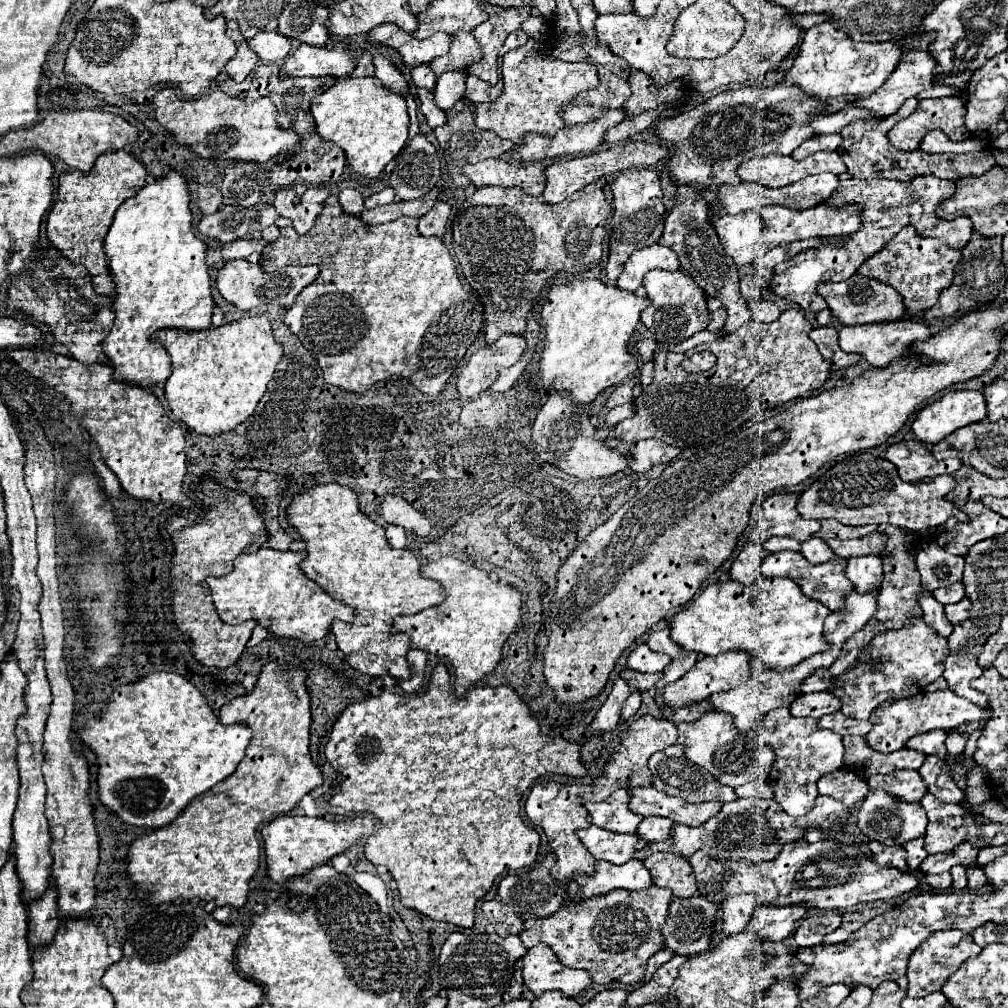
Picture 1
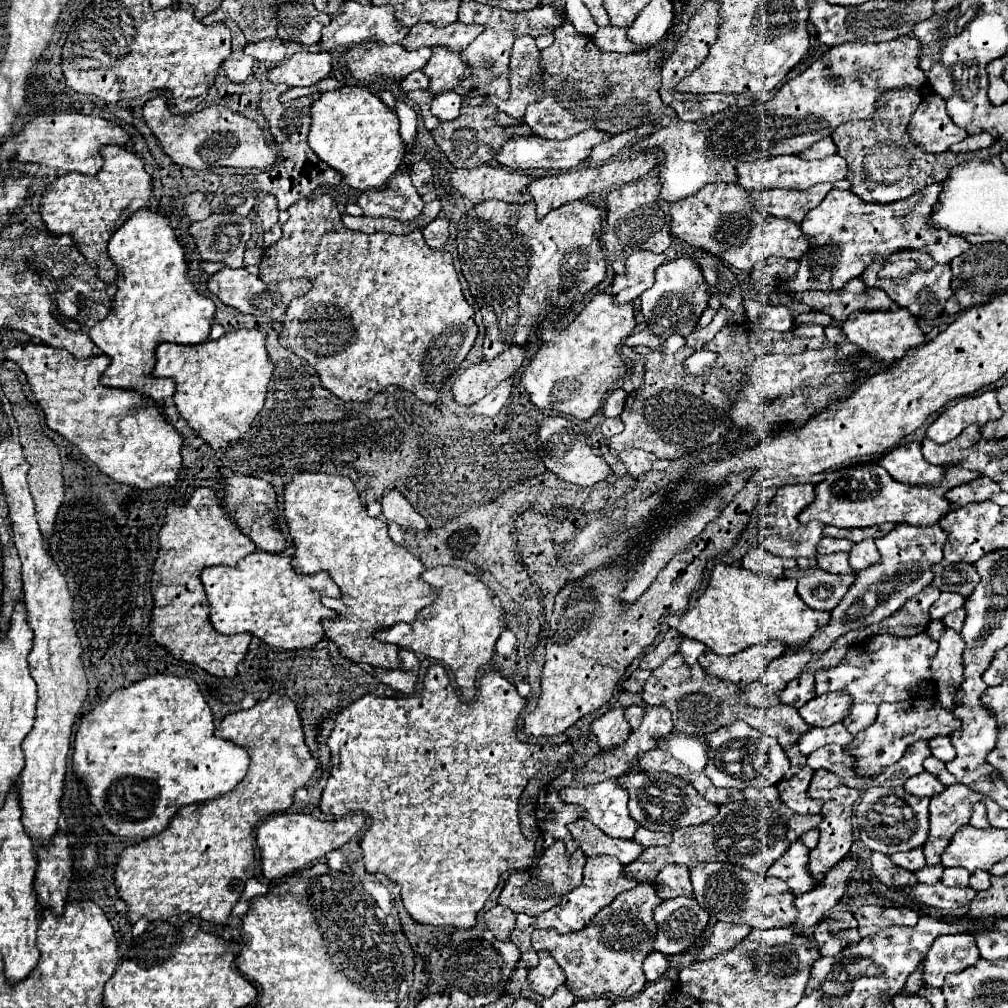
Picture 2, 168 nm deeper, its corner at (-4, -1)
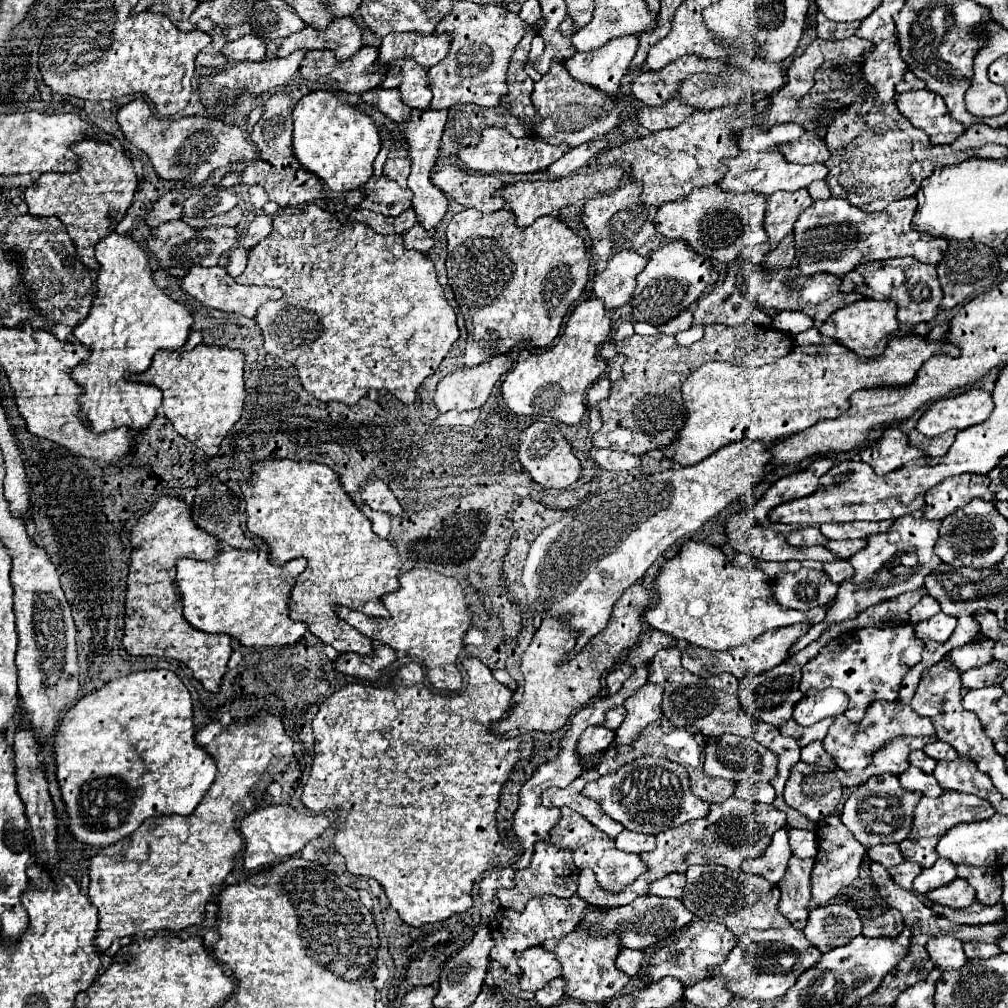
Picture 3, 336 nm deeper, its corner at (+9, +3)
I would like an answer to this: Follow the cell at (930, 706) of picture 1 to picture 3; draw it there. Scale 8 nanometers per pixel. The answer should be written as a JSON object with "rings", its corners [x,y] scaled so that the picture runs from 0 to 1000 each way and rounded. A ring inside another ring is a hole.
{"rings":[[[866,696],[860,702],[860,708],[852,718],[842,716],[838,710],[828,712],[820,732],[816,734],[816,740],[828,752],[830,760],[846,770],[846,768],[854,768],[860,762],[860,758],[864,758],[868,744],[878,740],[878,736],[882,736],[882,732],[924,730],[924,728],[928,728],[928,720],[924,720],[924,712],[912,710],[904,700],[900,700],[896,696]]]}

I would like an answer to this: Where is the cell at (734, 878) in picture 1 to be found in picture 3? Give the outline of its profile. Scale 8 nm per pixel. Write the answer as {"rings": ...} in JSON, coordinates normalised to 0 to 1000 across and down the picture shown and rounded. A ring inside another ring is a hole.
{"rings":[[[684,859],[682,879],[676,893],[680,901],[691,911],[719,917],[729,929],[735,929],[739,923],[763,923],[785,919],[785,915],[771,903],[773,881],[769,877],[741,865],[721,863],[717,859]]]}

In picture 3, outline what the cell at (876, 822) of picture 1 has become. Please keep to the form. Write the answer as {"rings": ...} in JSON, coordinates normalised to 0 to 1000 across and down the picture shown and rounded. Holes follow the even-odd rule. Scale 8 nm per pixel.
{"rings":[[[888,768],[864,770],[858,778],[854,778],[838,796],[834,813],[846,825],[846,829],[858,839],[868,839],[876,835],[896,835],[904,823],[904,810],[912,796],[912,786],[900,786],[894,782],[892,772]]]}

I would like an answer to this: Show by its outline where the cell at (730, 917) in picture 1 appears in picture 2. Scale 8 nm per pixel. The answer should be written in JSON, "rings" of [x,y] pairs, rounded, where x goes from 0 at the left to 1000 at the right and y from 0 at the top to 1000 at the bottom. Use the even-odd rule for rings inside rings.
{"rings":[[[710,915],[710,919],[706,921],[706,929],[698,937],[698,940],[692,946],[692,950],[698,952],[698,950],[706,950],[706,946],[722,944],[722,940],[726,940],[730,935],[734,935],[742,925],[744,925],[744,919],[742,917]]]}

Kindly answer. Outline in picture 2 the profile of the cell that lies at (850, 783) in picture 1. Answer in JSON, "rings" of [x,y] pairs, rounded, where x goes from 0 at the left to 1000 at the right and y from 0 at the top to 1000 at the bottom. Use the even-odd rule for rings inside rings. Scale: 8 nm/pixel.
{"rings":[[[813,762],[808,766],[802,788],[806,788],[806,792],[817,794],[817,804],[815,804],[817,815],[813,817],[813,835],[804,845],[804,855],[802,855],[802,861],[808,865],[810,875],[815,875],[815,867],[821,861],[829,859],[843,845],[843,839],[845,839],[845,802],[853,790],[853,786],[849,782],[841,782],[827,766]]]}

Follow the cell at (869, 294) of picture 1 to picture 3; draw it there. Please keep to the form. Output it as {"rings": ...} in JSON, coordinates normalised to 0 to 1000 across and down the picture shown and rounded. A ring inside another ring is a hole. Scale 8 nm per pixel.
{"rings":[[[743,258],[737,260],[737,274],[739,274],[739,294],[745,300],[751,300],[757,306],[769,306],[769,308],[787,308],[797,310],[803,315],[811,319],[818,319],[828,308],[852,298],[852,292],[836,292],[832,290],[832,276],[826,272],[811,270],[811,272],[797,272],[791,264],[773,266],[771,270],[759,272],[753,262],[747,262]]]}

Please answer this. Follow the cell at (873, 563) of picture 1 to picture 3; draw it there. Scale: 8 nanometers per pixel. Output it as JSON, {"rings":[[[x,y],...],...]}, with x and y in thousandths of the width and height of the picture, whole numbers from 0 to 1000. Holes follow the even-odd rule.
{"rings":[[[822,536],[820,538],[820,544],[836,554],[844,554],[846,550],[850,550],[858,542],[860,542],[858,536]]]}

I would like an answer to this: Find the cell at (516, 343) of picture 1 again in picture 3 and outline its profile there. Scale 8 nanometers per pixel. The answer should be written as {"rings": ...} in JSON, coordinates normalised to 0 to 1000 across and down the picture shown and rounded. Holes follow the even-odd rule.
{"rings":[[[491,353],[485,359],[479,359],[471,365],[457,365],[445,373],[441,373],[432,389],[432,405],[441,411],[445,407],[453,407],[449,405],[449,397],[455,399],[455,403],[459,399],[467,401],[469,405],[477,405],[479,399],[485,397],[487,387],[491,383],[491,379],[503,369],[507,367],[509,359],[505,357],[505,353]]]}

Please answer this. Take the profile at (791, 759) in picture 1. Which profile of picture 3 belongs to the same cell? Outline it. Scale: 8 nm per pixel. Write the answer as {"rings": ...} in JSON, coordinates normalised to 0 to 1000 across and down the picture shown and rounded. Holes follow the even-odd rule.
{"rings":[[[666,643],[666,645],[654,645],[654,649],[650,649],[650,653],[646,655],[644,677],[656,679],[660,683],[658,698],[656,698],[658,710],[664,712],[670,720],[689,720],[699,730],[715,730],[715,728],[745,730],[751,736],[755,736],[759,742],[769,746],[773,750],[773,768],[765,776],[769,780],[769,786],[771,786],[771,794],[767,800],[781,808],[781,817],[785,821],[809,823],[809,817],[801,810],[793,808],[789,802],[781,800],[777,794],[777,782],[779,782],[779,776],[783,772],[783,764],[793,754],[793,744],[795,744],[793,738],[787,732],[775,730],[769,720],[761,720],[761,716],[749,716],[749,712],[741,712],[741,708],[737,708],[737,702],[733,700],[733,687],[731,687],[733,677],[729,671],[713,669],[713,671],[701,673],[701,675],[693,673],[676,661],[674,643]]]}

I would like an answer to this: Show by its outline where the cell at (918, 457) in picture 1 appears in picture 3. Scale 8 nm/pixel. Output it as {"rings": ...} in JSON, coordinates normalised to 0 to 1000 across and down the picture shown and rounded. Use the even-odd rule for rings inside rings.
{"rings":[[[880,425],[868,440],[854,446],[854,456],[860,458],[872,472],[882,470],[914,452],[918,450],[912,444],[902,442],[900,433],[892,425]]]}

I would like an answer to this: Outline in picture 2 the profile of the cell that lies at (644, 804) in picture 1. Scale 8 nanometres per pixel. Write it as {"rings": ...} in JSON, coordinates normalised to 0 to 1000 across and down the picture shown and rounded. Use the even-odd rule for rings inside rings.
{"rings":[[[635,766],[635,768],[619,768],[613,772],[615,780],[625,788],[623,804],[625,810],[639,821],[669,825],[677,819],[692,819],[702,815],[712,808],[712,800],[694,792],[694,788],[677,772],[659,766]]]}

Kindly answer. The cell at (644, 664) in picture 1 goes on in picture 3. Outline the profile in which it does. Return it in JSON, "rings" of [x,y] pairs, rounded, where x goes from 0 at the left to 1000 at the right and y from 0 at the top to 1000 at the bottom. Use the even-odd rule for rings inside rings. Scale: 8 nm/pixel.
{"rings":[[[646,625],[644,629],[638,631],[638,635],[630,643],[626,643],[626,647],[624,647],[624,651],[622,651],[620,657],[624,661],[628,661],[628,663],[634,663],[634,661],[642,659],[654,645],[666,643],[670,639],[672,639],[672,635],[666,633],[664,629],[658,629],[654,625]]]}

